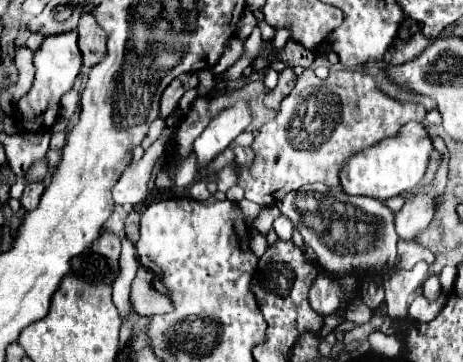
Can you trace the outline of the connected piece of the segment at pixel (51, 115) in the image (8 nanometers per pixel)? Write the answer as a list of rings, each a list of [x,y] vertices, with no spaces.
[[[75,30],[69,32],[61,32],[55,36],[47,36],[41,44],[41,48],[35,52],[35,80],[33,80],[33,88],[19,100],[17,110],[23,116],[21,126],[25,130],[33,130],[33,132],[43,132],[49,130],[51,124],[57,120],[59,116],[59,100],[61,96],[71,90],[77,74],[81,72],[81,50],[77,46],[79,34]]]

